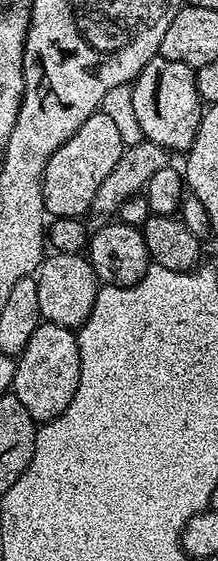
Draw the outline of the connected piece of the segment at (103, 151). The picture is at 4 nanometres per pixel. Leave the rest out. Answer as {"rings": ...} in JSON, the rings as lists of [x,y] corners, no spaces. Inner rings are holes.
{"rings":[[[104,112],[93,113],[48,159],[42,176],[42,198],[51,218],[77,217],[91,212],[90,204],[100,191],[100,183],[112,175],[123,151],[120,132]]]}

